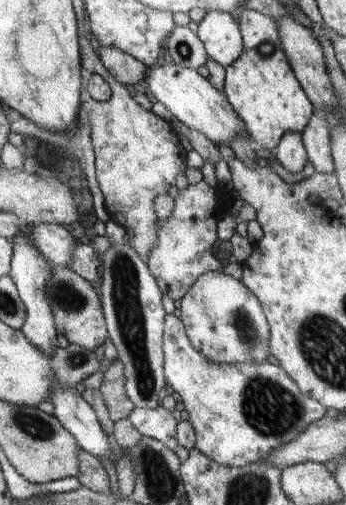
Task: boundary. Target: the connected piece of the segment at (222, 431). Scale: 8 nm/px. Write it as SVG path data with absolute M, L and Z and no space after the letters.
M173 314L166 315L164 320L162 349L164 375L167 384L180 395L185 404L185 410L189 414L188 421L196 433L195 448L223 467L239 468L261 462L261 459L267 459L275 449L299 437L305 427L309 427L309 423L326 416L326 409L321 403L303 395L295 381L277 365L269 365L267 361L235 365L219 365L207 361L205 355L195 351L186 335L182 320Z

